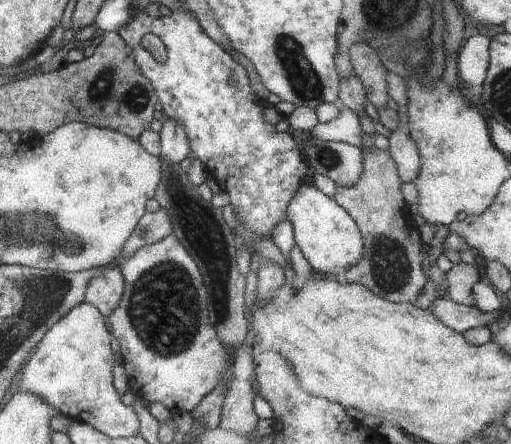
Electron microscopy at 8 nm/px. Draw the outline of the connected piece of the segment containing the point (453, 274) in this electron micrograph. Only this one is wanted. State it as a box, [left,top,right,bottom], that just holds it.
[444,262,480,305]

